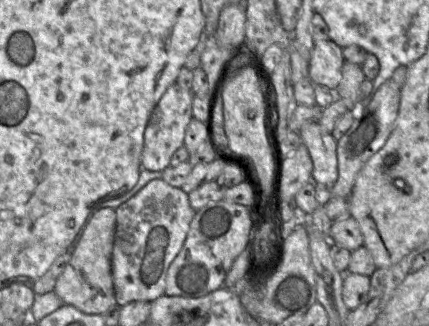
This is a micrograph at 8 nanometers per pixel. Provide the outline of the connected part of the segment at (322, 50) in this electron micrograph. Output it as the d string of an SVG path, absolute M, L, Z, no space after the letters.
M330 39L314 42L308 61L309 79L314 85L335 91L341 80L343 49Z

